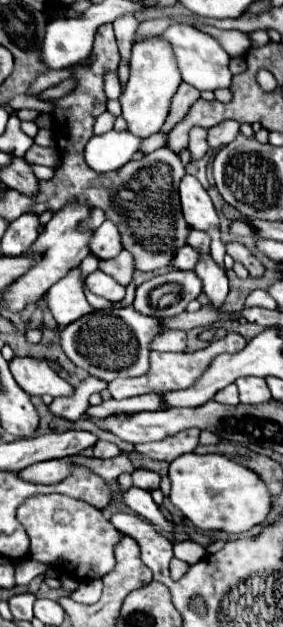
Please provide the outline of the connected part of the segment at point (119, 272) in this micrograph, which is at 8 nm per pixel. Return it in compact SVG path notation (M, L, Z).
M121 253L117 255L115 259L109 259L109 261L99 261L99 269L107 275L111 275L119 285L127 287L131 283L131 275L133 275L133 261L129 257L129 253Z

